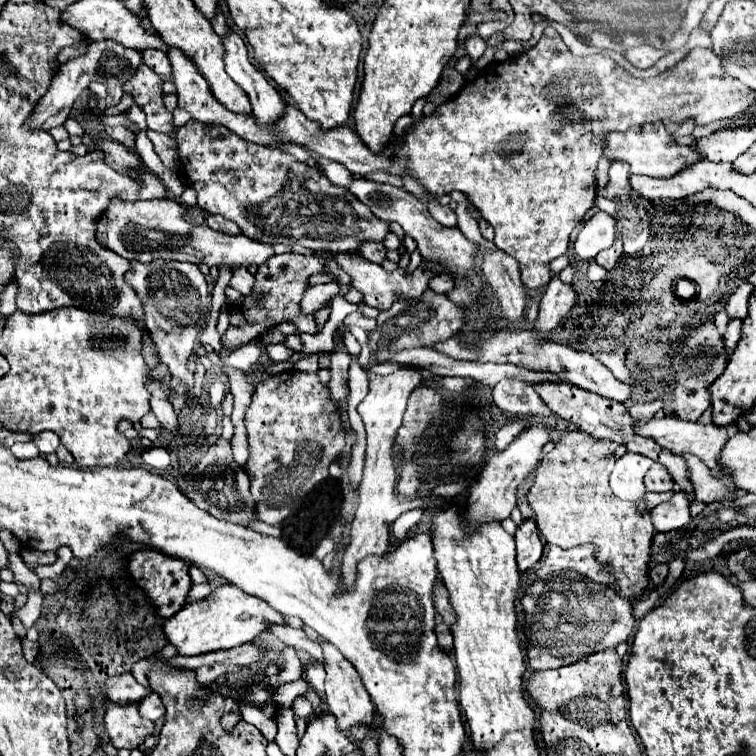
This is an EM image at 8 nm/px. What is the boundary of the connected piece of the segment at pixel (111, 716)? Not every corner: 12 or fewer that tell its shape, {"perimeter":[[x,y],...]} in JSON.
{"perimeter":[[105,700],[105,730],[115,748],[139,748],[153,734],[139,702]]}

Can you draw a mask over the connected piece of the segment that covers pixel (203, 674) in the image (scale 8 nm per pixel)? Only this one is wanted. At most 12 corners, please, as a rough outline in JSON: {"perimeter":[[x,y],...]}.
{"perimeter":[[223,664],[201,666],[197,680],[201,684],[215,682],[225,674]]}

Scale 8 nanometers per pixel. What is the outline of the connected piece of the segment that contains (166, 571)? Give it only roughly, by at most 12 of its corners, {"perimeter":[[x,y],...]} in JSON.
{"perimeter":[[155,548],[131,556],[129,574],[163,618],[191,590],[189,564]]}

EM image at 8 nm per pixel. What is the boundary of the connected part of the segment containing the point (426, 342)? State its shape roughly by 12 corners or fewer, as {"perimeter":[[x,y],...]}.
{"perimeter":[[425,290],[395,302],[371,352],[429,348],[457,334],[465,308]]}

